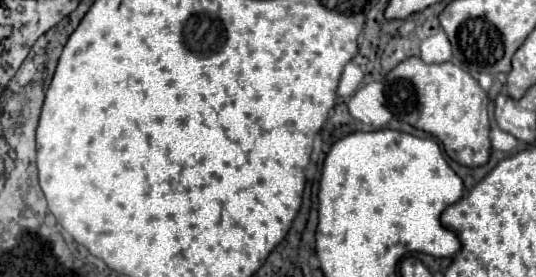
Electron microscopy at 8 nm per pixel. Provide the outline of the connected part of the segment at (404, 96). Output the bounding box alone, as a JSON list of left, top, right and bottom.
[384,32,492,166]

